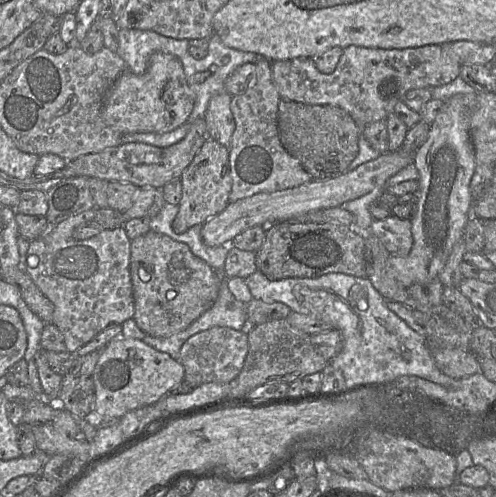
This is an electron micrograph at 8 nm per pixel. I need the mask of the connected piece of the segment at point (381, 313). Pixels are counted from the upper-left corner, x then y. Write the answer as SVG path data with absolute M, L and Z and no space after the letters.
M257 270L244 281L253 298L267 303L281 302L293 312L319 319L340 331L343 347L328 363L342 372L347 387L400 376L417 376L442 386L458 380L438 369L426 338L387 307L386 299L367 277L329 273L316 278L270 280Z

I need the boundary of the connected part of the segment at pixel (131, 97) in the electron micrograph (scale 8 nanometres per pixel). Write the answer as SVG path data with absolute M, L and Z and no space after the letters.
M155 52L150 56L148 68L143 74L136 75L127 70L111 85L103 98L102 117L110 128L121 134L137 132L167 133L188 121L195 100L196 95L186 80L180 60L169 53Z

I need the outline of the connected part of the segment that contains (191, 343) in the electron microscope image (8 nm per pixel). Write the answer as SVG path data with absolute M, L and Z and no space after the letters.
M215 326L190 337L180 350L179 360L185 369L185 379L193 388L209 382L230 383L241 372L248 354L248 334L229 327Z

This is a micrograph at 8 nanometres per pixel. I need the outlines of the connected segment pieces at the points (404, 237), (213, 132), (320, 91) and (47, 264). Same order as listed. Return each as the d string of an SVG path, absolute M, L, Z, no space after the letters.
M390 215L384 219L373 219L369 231L375 235L391 255L407 256L413 245L411 220L401 219L394 215Z
M226 91L214 95L204 116L210 139L229 148L235 130L235 120L230 108L231 100L232 95Z
M351 45L343 49L331 74L320 72L311 58L271 62L272 82L282 99L340 107L351 115L360 132L371 122L386 120L409 90L448 84L459 76L460 69L461 64L447 54L447 47L443 45L405 49Z
M84 211L57 224L51 233L31 241L25 258L20 258L22 268L53 303L52 324L63 334L70 353L75 353L108 326L122 325L134 316L131 240L124 227L104 229L86 240L73 237L76 228L94 221L95 211Z

